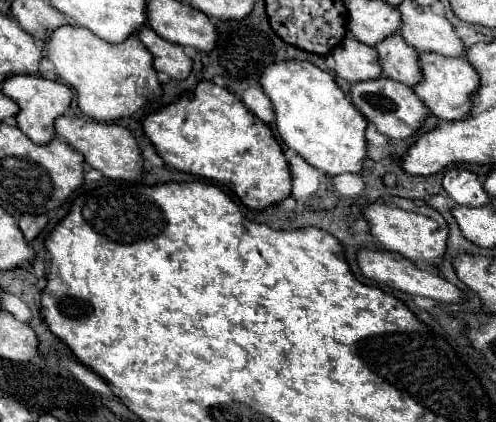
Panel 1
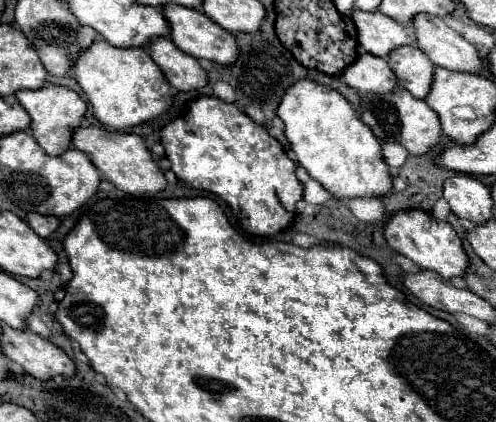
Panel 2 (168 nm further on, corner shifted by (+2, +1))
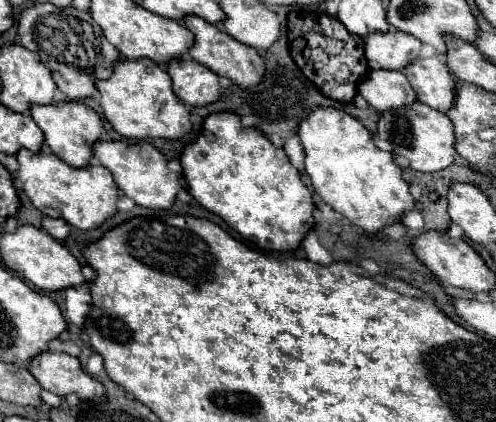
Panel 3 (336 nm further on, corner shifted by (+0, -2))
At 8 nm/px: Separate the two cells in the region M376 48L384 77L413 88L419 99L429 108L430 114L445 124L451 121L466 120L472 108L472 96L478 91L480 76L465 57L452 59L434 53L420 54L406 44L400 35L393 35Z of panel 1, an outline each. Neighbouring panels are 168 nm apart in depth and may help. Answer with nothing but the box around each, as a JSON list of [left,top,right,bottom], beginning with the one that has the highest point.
[[376,35,423,88],[413,53,480,124]]

